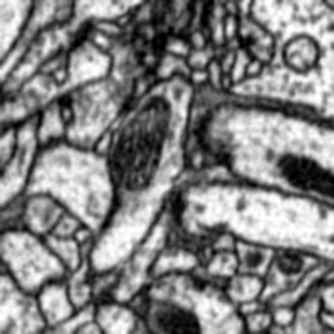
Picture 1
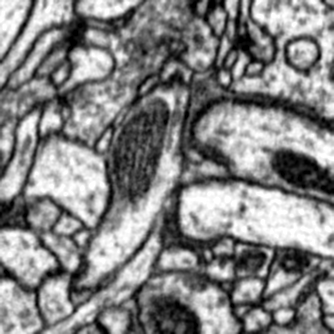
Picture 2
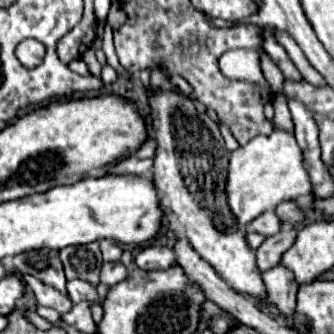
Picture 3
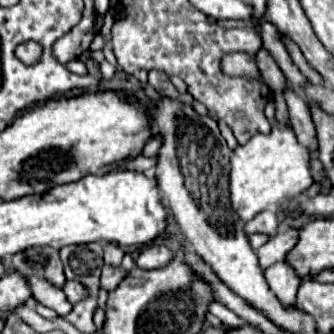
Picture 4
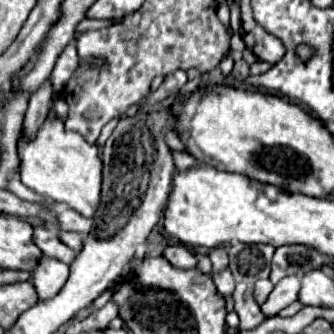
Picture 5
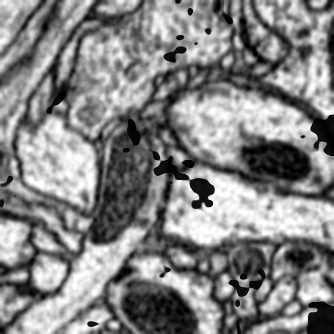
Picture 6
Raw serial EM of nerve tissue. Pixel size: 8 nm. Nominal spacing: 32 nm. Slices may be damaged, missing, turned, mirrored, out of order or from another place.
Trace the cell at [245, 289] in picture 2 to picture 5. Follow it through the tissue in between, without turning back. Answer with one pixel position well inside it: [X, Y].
[262, 292]

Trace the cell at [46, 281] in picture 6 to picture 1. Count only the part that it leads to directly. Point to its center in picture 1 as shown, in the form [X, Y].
[56, 308]

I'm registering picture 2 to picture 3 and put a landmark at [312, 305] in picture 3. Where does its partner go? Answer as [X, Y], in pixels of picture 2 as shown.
[21, 305]

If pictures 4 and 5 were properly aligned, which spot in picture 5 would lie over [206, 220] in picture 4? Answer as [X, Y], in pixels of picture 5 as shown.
[127, 220]

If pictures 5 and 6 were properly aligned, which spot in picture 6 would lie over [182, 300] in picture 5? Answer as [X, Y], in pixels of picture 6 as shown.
[182, 300]

